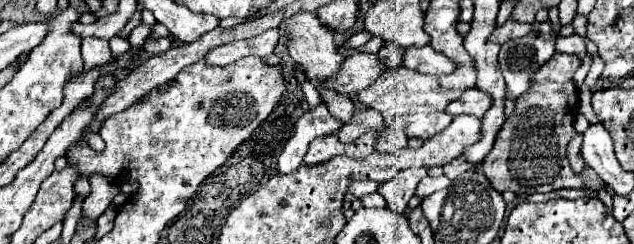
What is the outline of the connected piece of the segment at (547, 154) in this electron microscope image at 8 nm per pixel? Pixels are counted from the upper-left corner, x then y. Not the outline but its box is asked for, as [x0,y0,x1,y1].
[482,52,604,196]

